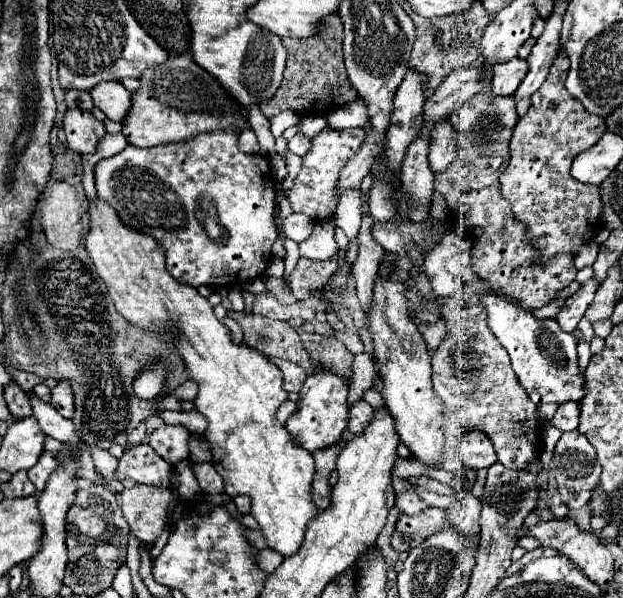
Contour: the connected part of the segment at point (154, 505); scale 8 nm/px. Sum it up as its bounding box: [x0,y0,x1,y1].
[119,485,173,543]

